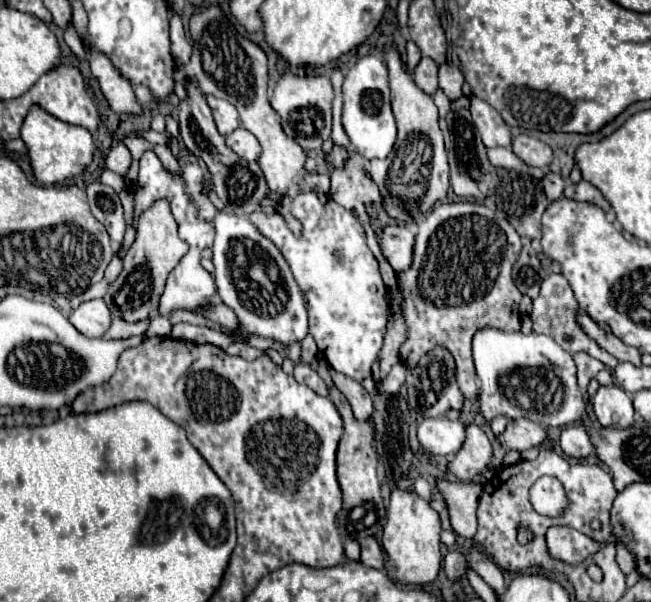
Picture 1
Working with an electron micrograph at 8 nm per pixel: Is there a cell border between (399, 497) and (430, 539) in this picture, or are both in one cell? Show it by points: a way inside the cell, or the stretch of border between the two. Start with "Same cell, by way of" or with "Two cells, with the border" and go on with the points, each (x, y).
Same cell, by way of (415, 521)

